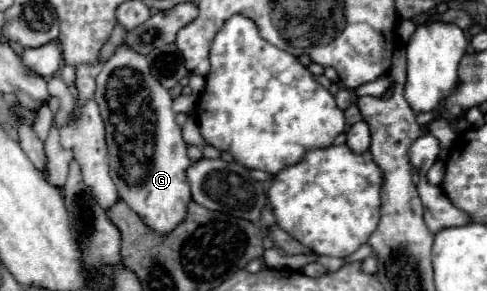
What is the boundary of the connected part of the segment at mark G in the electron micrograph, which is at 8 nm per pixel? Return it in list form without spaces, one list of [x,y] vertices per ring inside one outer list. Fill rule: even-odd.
[[[119,45],[97,75],[95,101],[101,109],[101,117],[107,129],[109,171],[119,191],[119,199],[123,199],[143,219],[143,223],[151,227],[151,231],[155,231],[157,235],[169,235],[179,223],[183,223],[183,219],[187,217],[187,207],[193,201],[187,183],[187,169],[191,161],[187,157],[187,143],[181,137],[181,127],[177,125],[175,113],[171,109],[173,99],[169,91],[151,75],[145,55]]]

